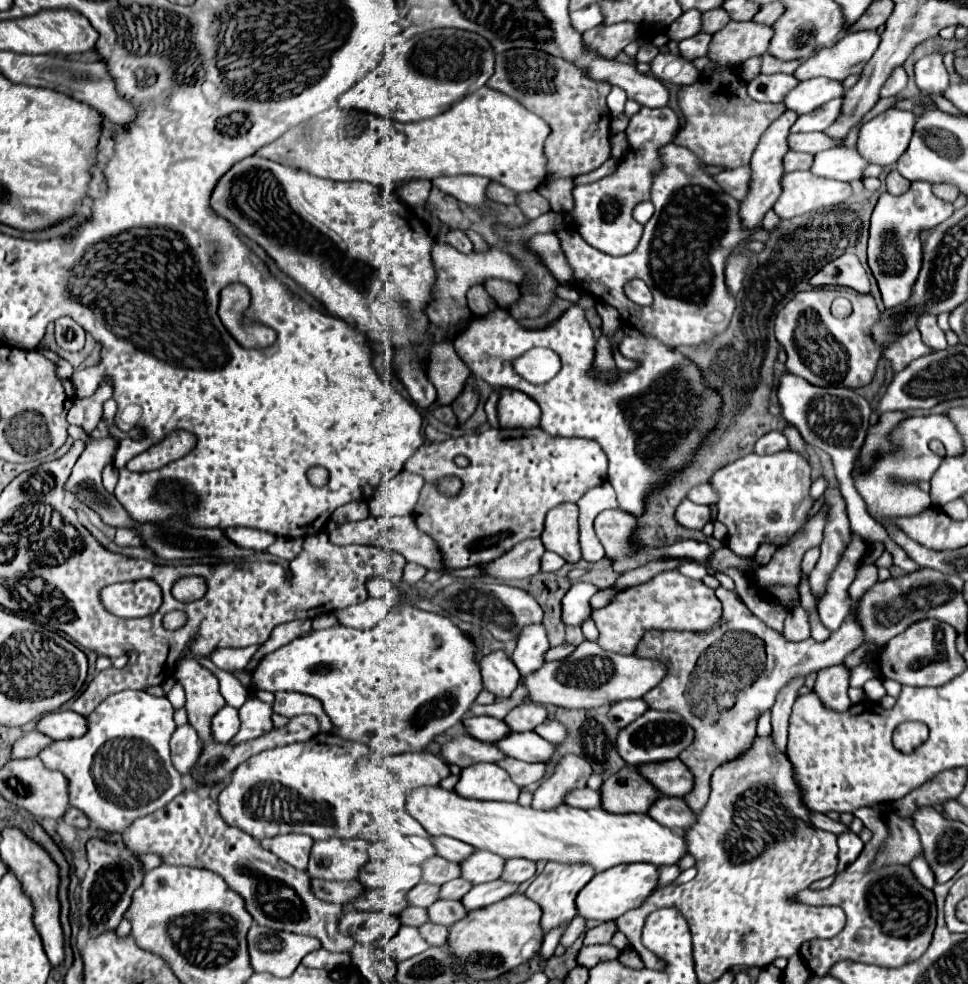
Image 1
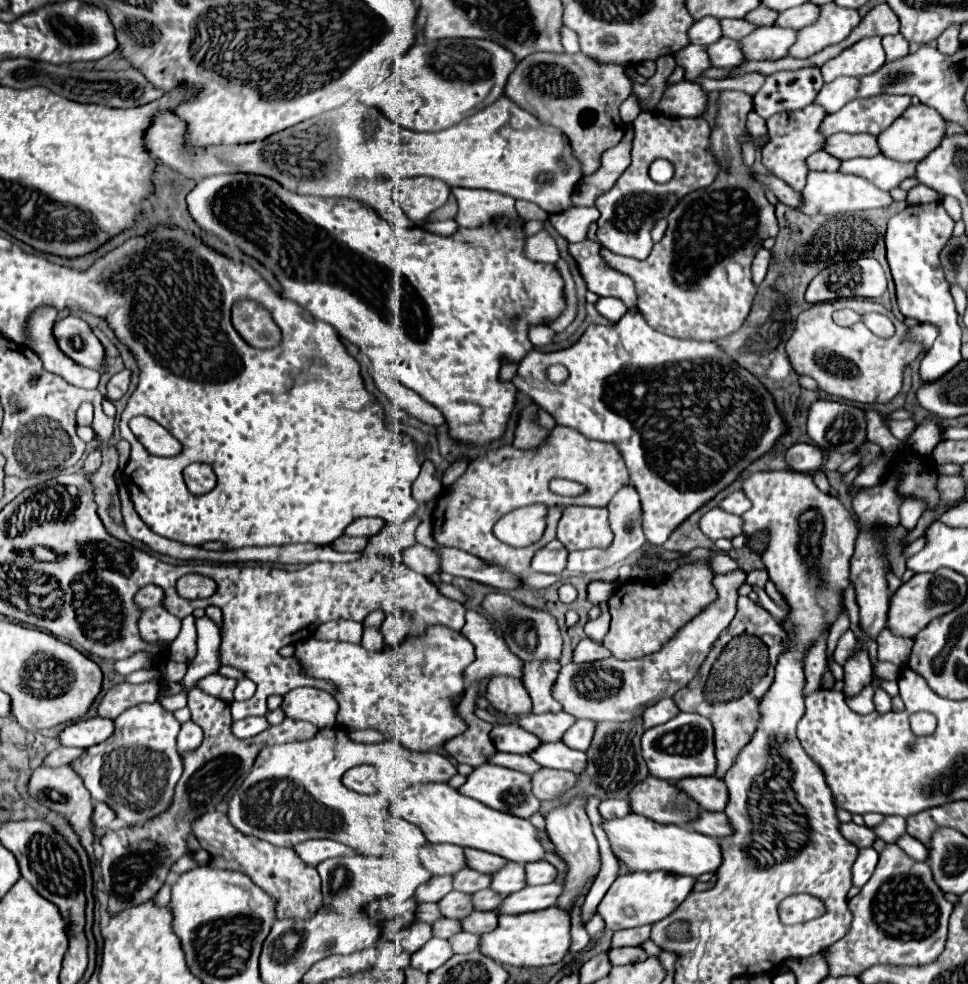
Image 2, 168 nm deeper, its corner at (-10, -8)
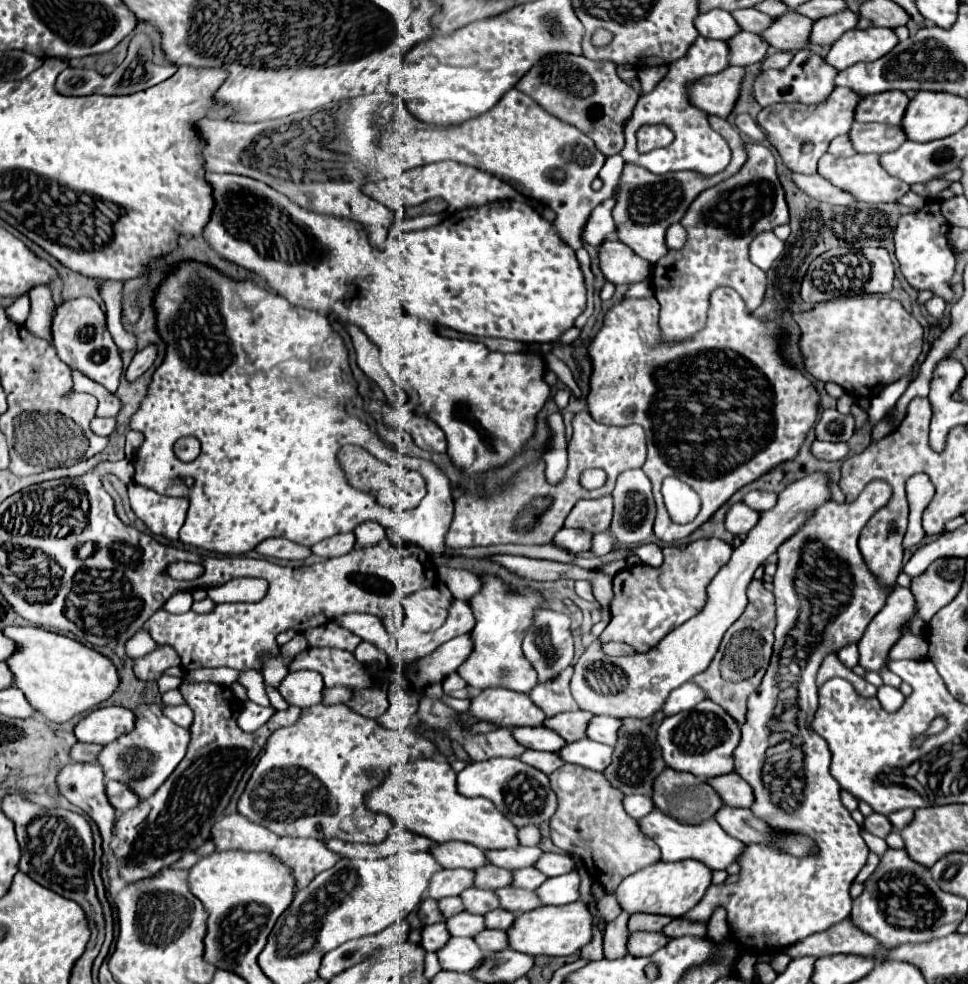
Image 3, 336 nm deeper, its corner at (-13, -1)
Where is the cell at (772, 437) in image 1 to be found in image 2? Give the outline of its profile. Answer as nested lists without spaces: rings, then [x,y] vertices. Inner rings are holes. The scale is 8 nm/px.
[[[793,444],[787,450],[787,464],[797,472],[817,472],[827,458],[819,446],[813,444]]]

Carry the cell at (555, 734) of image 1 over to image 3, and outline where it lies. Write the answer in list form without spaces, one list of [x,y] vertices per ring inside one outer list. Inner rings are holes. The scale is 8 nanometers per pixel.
[[[596,715],[588,721],[586,737],[592,739],[592,741],[598,741],[598,743],[614,745],[618,725],[620,725],[620,719],[614,719],[614,717],[608,717],[608,715]]]

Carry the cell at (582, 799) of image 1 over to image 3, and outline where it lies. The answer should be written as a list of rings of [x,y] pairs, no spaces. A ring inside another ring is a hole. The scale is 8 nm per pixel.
[[[626,795],[622,805],[624,805],[624,811],[634,819],[642,819],[646,813],[650,813],[654,809],[652,799],[644,797],[644,795]]]

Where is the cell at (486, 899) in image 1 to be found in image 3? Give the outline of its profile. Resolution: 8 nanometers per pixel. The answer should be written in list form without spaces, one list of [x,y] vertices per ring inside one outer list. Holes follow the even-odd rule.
[[[570,871],[566,875],[550,877],[534,893],[542,905],[566,905],[578,901],[580,897],[578,887],[580,887],[580,875],[578,871]]]

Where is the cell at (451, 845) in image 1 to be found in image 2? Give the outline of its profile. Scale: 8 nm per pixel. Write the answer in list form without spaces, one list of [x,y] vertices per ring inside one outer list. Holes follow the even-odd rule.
[[[467,848],[465,856],[467,856],[469,868],[483,872],[483,874],[495,874],[499,868],[503,868],[503,864],[507,864],[507,860],[503,860],[495,854],[489,854],[483,850],[473,850],[473,848]]]

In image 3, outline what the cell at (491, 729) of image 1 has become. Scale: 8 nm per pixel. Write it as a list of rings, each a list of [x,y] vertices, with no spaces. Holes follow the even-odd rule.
[[[512,727],[512,737],[520,745],[536,751],[558,751],[562,745],[566,745],[558,733],[546,727]]]

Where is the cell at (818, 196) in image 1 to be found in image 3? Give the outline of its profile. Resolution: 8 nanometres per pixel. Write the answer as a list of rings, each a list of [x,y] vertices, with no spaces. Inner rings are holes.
[[[828,153],[818,161],[818,175],[828,179],[834,187],[850,193],[858,203],[896,203],[898,197],[902,197],[910,185],[904,181],[898,181],[896,177],[890,177],[882,165],[878,165],[876,155],[854,155],[848,159],[830,157]]]

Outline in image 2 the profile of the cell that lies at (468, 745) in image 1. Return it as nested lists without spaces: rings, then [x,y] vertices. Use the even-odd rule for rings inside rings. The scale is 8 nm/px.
[[[497,752],[491,758],[493,764],[511,768],[511,770],[519,770],[525,774],[533,774],[535,770],[541,770],[539,764],[535,764],[535,760],[531,760],[531,756],[521,756],[521,754],[505,754],[505,752]]]

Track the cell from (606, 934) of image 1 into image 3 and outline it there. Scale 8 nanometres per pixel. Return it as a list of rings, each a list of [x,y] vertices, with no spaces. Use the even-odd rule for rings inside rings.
[[[636,913],[628,921],[628,931],[630,933],[634,933],[634,931],[652,931],[652,933],[658,933],[670,921],[672,921],[672,917],[654,917],[654,915],[648,915],[648,913]]]

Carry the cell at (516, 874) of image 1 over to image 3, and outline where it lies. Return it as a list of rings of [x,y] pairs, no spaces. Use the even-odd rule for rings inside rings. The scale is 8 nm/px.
[[[542,853],[542,857],[534,865],[538,871],[546,873],[546,877],[564,875],[576,869],[576,861],[570,855],[556,855],[556,853]]]

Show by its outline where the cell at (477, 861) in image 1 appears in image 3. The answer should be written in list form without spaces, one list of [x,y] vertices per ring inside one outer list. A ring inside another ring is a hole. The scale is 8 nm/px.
[[[524,867],[524,869],[516,869],[512,871],[514,887],[522,887],[522,889],[536,889],[538,885],[542,885],[542,881],[546,881],[546,877],[542,873],[538,873],[536,867]]]

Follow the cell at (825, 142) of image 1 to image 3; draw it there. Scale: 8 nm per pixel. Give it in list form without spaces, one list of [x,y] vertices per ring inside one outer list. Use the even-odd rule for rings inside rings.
[[[854,123],[848,133],[856,153],[888,153],[906,141],[900,127],[878,123]]]

